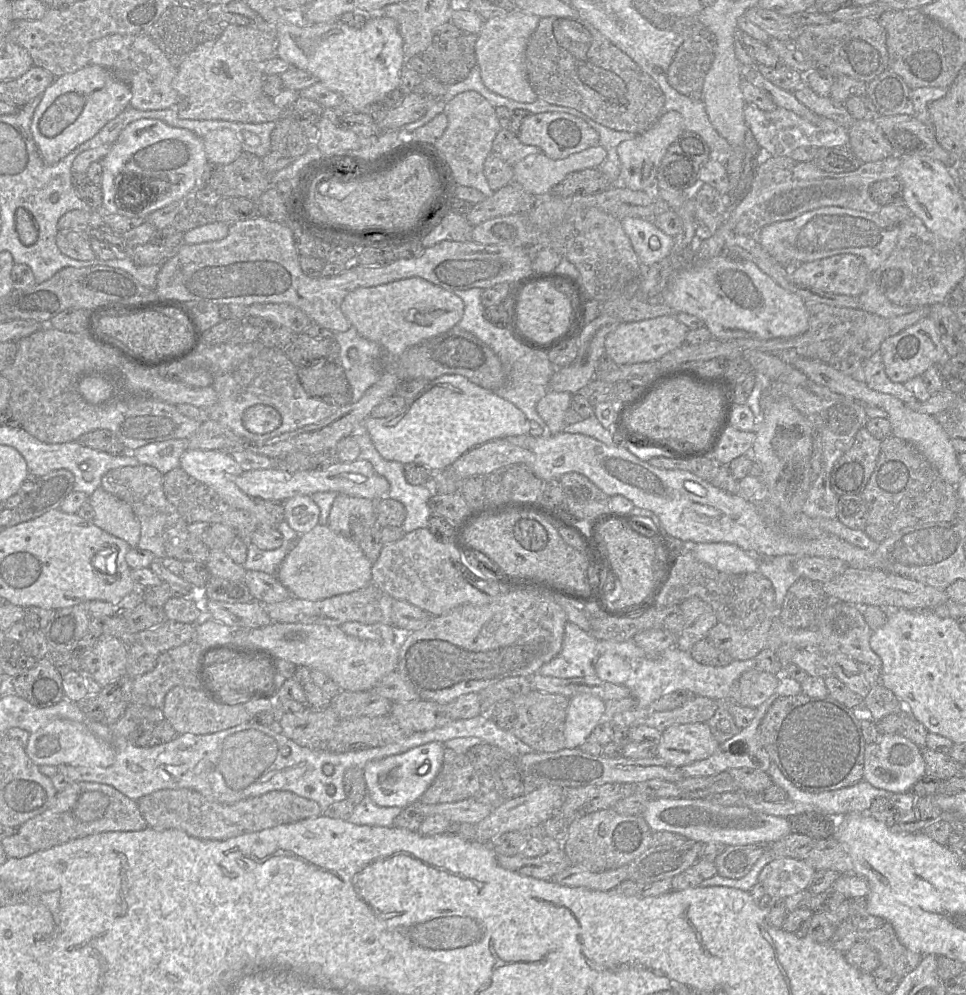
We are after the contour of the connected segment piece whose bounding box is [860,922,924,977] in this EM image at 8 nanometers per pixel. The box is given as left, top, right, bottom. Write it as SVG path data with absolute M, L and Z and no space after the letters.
M887 922L878 929L863 933L860 938L877 952L880 965L891 969L901 977L915 970L924 957L903 946L893 926Z

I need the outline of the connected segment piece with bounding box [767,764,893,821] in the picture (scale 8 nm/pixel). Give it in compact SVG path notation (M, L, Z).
M770 764L767 773L772 778L773 783L787 792L788 799L810 804L817 811L836 821L851 812L869 813L874 799L878 797L890 799L893 793L874 787L864 778L852 786L837 790L807 792L795 787L787 778L785 779L775 764Z

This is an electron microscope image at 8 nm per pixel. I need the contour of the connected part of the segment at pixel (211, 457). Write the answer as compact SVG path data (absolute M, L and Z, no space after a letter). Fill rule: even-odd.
M187 449L180 457L180 468L198 481L215 490L219 496L231 507L249 512L257 522L257 528L271 529L276 527L276 520L264 506L254 498L248 496L235 483L235 478L244 470L232 458L231 454L220 450Z

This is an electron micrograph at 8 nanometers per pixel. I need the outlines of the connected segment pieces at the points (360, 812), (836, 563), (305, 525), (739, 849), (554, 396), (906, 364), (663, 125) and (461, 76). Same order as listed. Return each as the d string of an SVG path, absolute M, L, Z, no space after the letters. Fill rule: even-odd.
M367 795L356 805L348 821L356 825L370 825L388 827L394 825L394 820L402 811L397 806L378 806Z
M817 556L800 557L794 563L794 570L800 578L824 583L844 573L848 565L836 558Z
M297 495L283 502L285 521L297 533L311 531L319 522L320 509L307 495Z
M768 843L727 846L714 861L717 874L734 879L746 876L770 847Z
M548 391L541 398L537 405L536 411L544 420L551 435L562 432L564 425L564 415L571 407L572 394L567 392Z
M927 316L900 333L886 338L878 350L882 357L884 371L890 381L905 383L921 376L931 366L939 364L947 357L946 351L940 341L939 334L933 320Z
M675 111L663 113L656 123L647 131L636 135L631 140L621 142L617 147L620 160L620 175L617 186L633 191L648 191L654 189L657 168L667 151L667 148L683 132L682 116Z
M463 34L447 41L432 41L420 55L429 68L429 75L445 85L461 82L470 74L471 69L477 64L475 43L478 34Z

